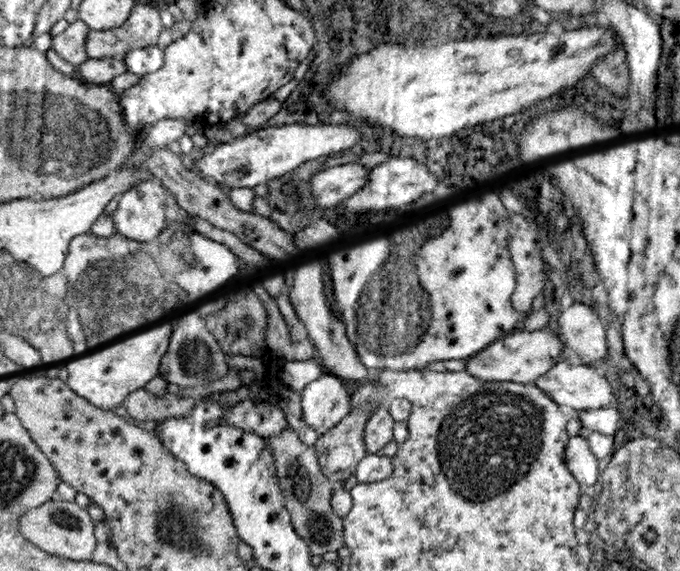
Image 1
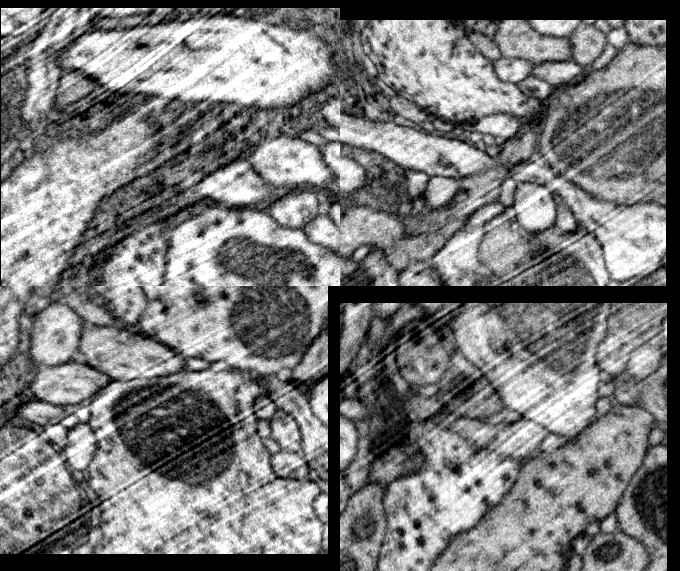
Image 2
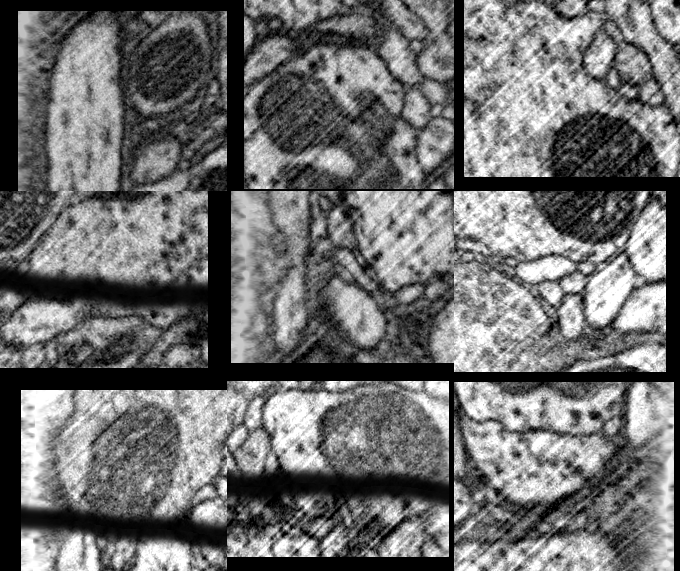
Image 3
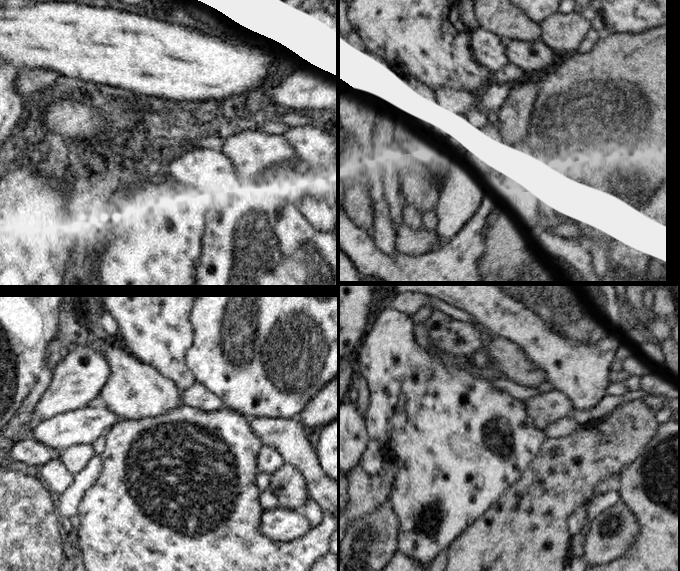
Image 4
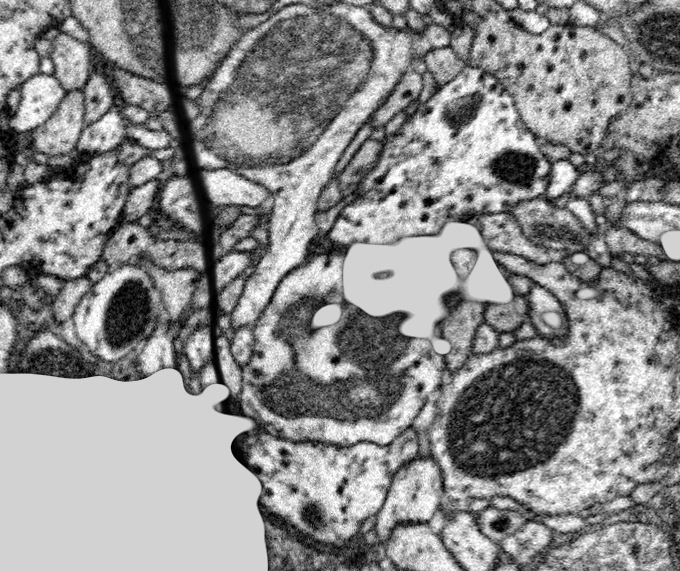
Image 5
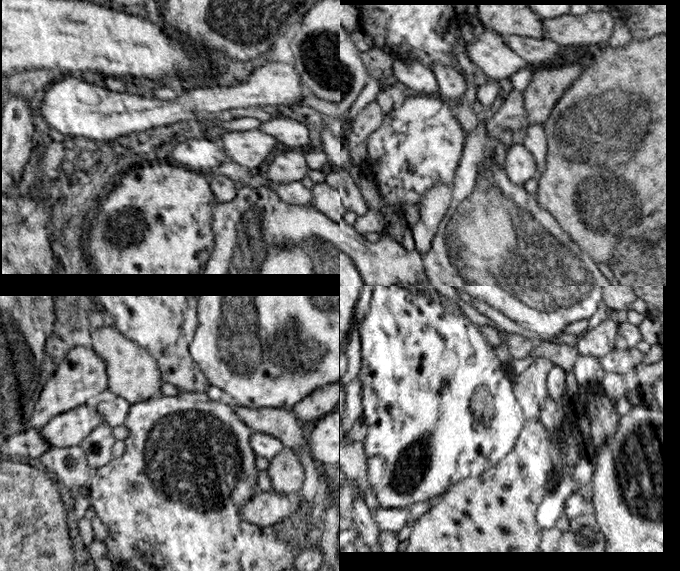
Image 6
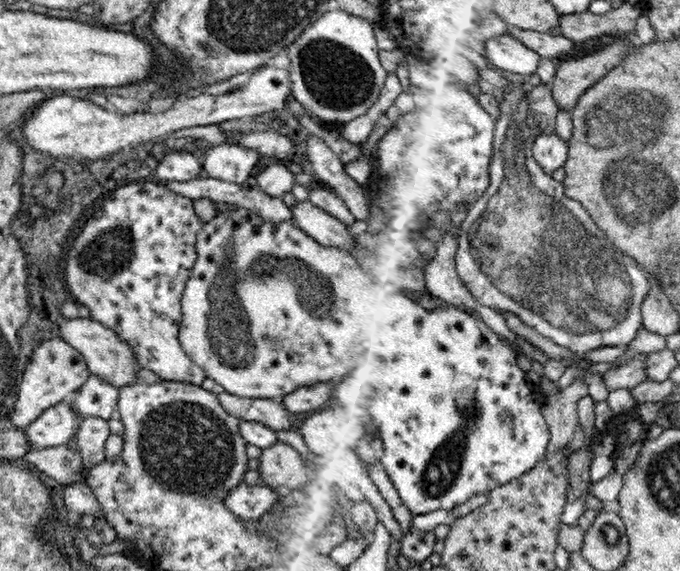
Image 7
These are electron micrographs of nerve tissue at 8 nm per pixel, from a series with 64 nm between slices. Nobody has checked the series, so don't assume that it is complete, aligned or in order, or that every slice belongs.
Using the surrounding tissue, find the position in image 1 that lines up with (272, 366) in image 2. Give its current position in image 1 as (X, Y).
(392, 366)

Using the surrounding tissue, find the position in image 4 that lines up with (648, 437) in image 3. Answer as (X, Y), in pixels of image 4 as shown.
(188, 161)

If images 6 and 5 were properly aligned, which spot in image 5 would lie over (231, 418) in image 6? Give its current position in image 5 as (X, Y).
(458, 385)

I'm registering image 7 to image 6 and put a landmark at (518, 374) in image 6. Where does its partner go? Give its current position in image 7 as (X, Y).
(544, 397)

